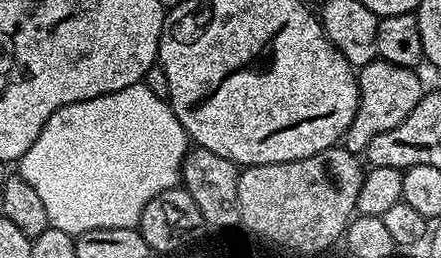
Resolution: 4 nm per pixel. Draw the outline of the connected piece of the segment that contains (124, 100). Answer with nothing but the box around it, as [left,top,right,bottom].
[17,82,188,237]

